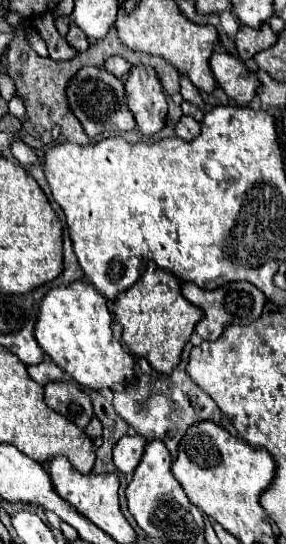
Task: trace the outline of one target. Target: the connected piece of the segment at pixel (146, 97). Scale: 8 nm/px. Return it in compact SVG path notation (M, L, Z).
M132 66L124 80L124 96L142 134L152 136L166 126L168 104L152 66Z

